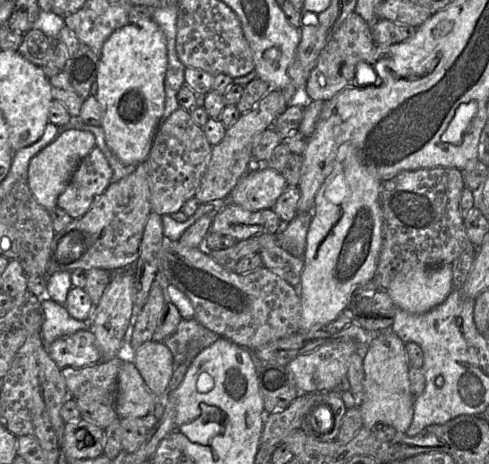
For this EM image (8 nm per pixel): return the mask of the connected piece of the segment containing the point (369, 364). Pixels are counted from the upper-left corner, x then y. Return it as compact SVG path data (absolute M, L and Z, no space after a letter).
M391 329L378 331L377 337L367 348L363 357L363 397L358 404L363 426L371 427L376 423L392 426L397 431L406 432L414 415L415 398L411 392L409 381L408 355L404 343Z

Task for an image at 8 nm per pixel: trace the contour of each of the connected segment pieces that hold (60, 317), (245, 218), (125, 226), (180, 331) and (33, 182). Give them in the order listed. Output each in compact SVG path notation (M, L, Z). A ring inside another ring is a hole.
M51 298L42 301L42 307L44 320L40 334L45 348L62 336L90 328L90 320L73 318L64 305L55 302Z
M234 203L217 210L209 232L232 236L237 241L267 233L261 211L249 211Z
M145 161L136 165L134 172L128 176L110 183L107 189L94 199L82 217L73 219L67 227L55 234L47 261L47 277L56 272L71 272L75 269L88 271L102 268L119 271L131 268L139 257L144 228L151 212L148 165Z
M182 319L177 330L163 342L170 349L175 365L181 364L188 349L203 350L212 345L220 335L204 327L196 319Z
M66 129L31 159L27 182L40 205L48 211L57 208L58 197L67 187L78 164L94 147L96 147L95 137L90 132Z

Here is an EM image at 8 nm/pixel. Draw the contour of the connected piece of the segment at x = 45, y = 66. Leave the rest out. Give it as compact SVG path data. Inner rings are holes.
M31 29L24 33L17 52L24 59L40 68L48 79L60 73L55 62L52 41L40 30Z

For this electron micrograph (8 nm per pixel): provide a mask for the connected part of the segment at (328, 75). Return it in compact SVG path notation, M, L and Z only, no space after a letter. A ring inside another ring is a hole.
M355 11L343 21L338 30L331 37L329 42L321 51L315 66L311 70L309 77L305 84L305 90L311 100L327 101L332 99L335 95L346 89L347 87L356 85L356 69L359 63L374 63L374 59L371 58L373 48L376 48L376 43L373 40L372 28L367 22Z

